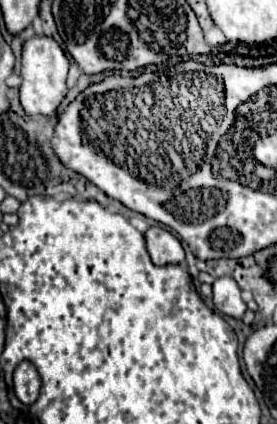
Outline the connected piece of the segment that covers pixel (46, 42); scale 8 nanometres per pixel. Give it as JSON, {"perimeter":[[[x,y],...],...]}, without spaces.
{"perimeter":[[[34,36],[22,42],[22,86],[20,102],[28,114],[46,114],[56,116],[60,102],[66,96],[66,74],[68,58],[60,44],[50,36]]]}

